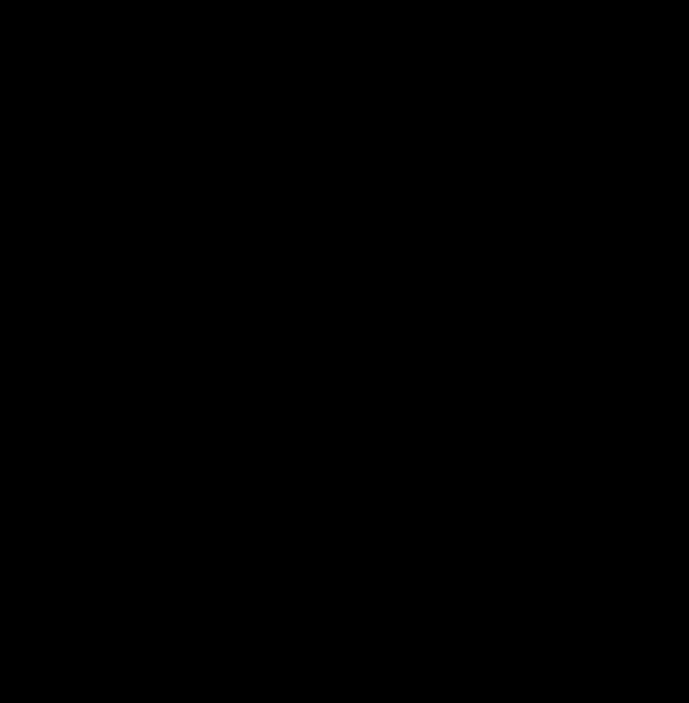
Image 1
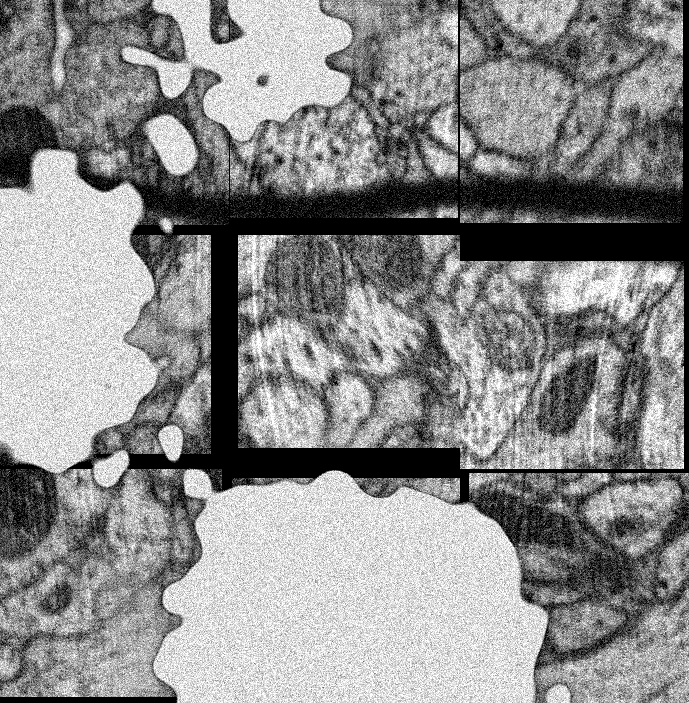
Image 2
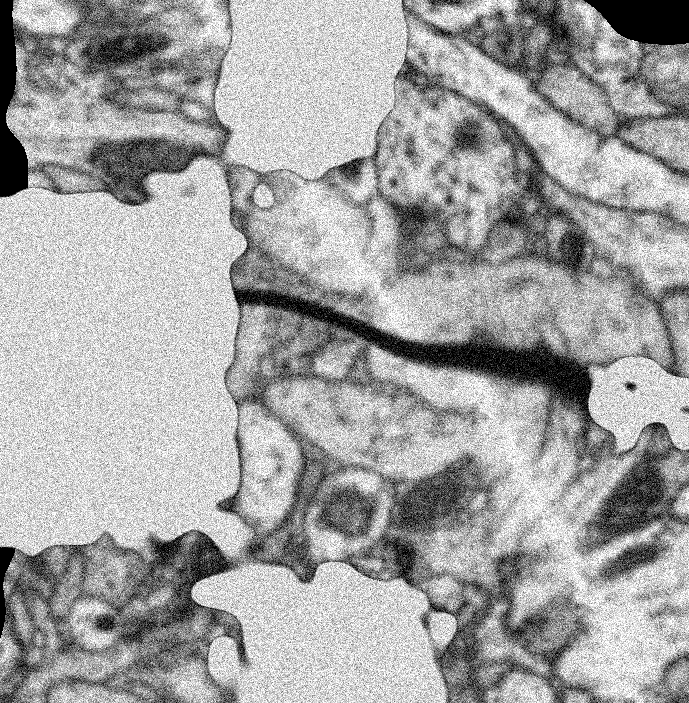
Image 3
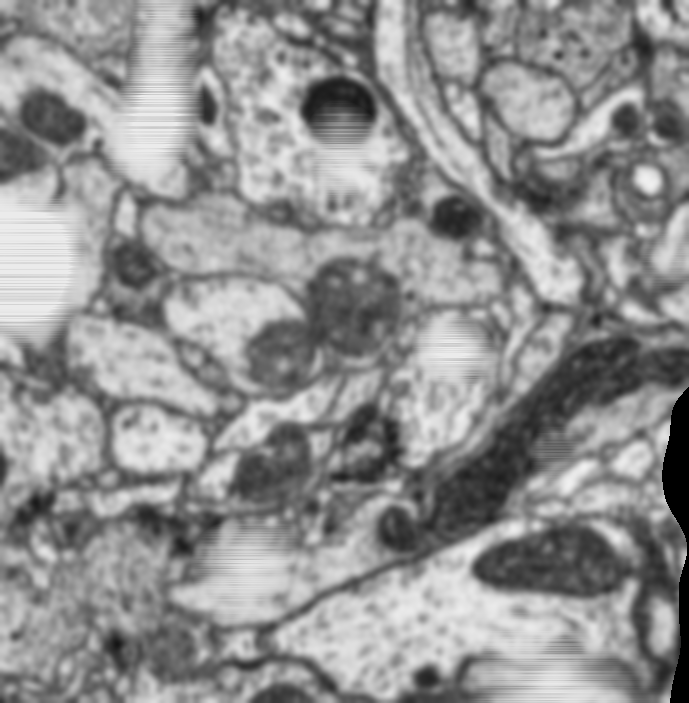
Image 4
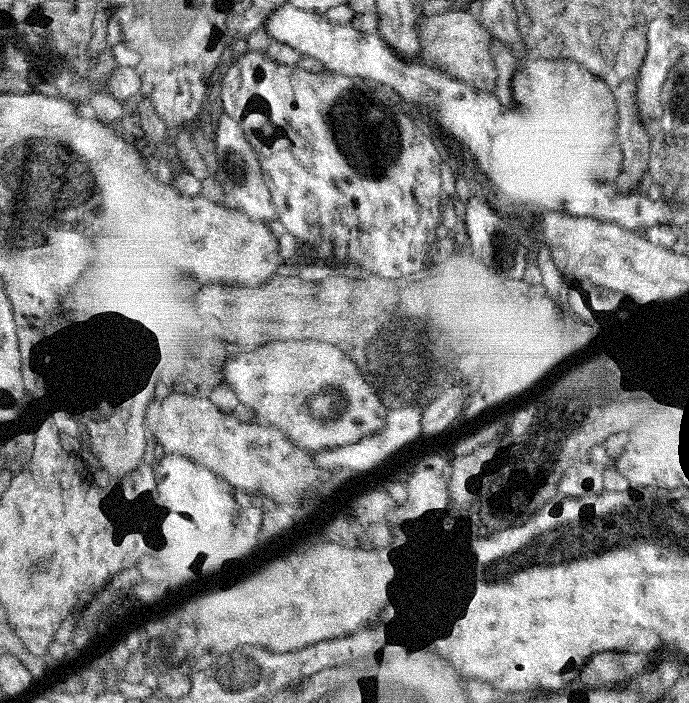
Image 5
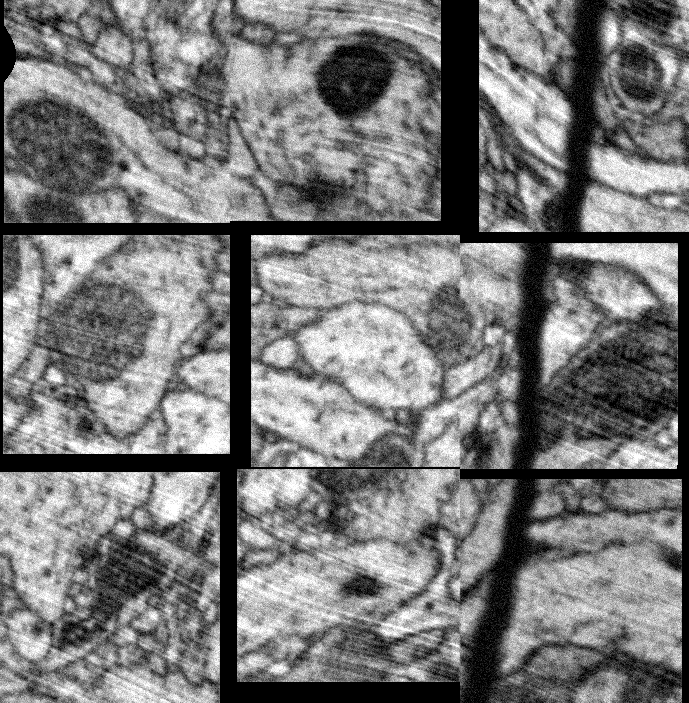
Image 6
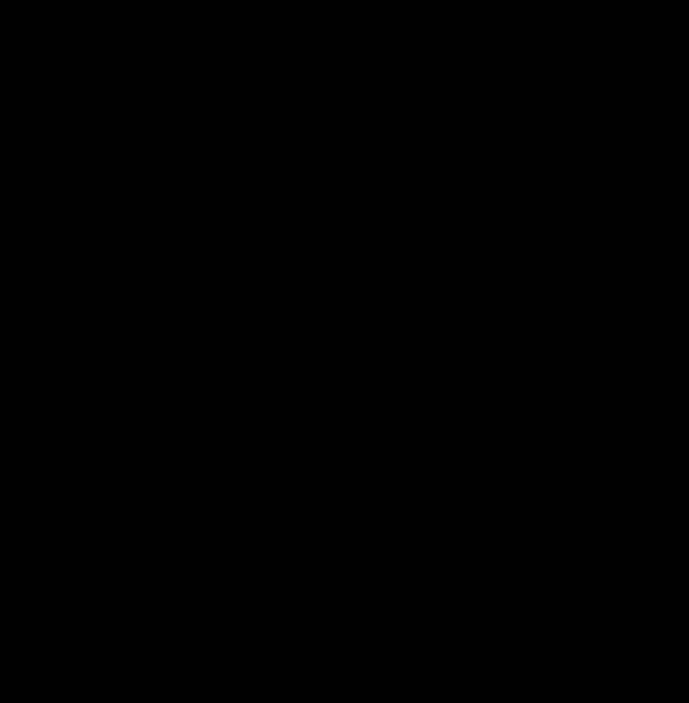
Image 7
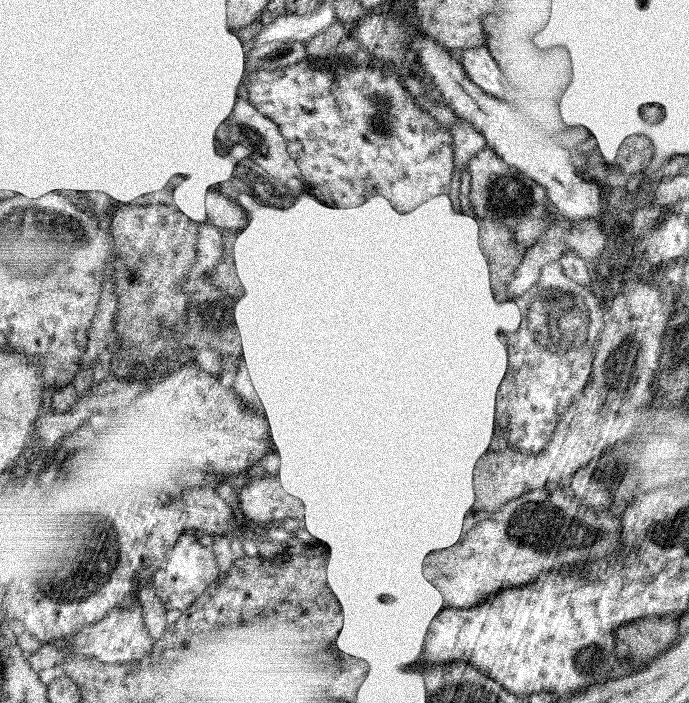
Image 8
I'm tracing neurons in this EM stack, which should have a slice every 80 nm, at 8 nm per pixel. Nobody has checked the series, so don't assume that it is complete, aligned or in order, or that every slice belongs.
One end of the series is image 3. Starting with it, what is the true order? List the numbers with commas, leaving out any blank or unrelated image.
3, 6, 5, 4, 8, 2

